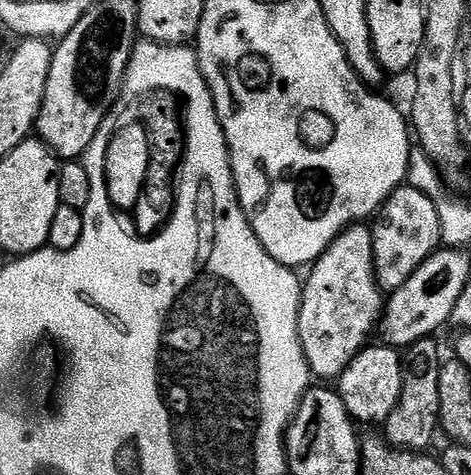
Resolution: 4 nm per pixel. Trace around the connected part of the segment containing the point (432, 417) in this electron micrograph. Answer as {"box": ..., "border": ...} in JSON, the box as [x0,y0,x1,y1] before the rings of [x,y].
{"box":[382,337,442,452],"border":[[[435,337],[418,340],[413,346],[403,351],[404,379],[402,396],[394,412],[382,423],[382,434],[389,446],[397,450],[424,452],[429,448],[432,437],[438,434],[440,424],[440,405],[438,404],[438,376],[442,365],[440,350],[436,347]]]}

